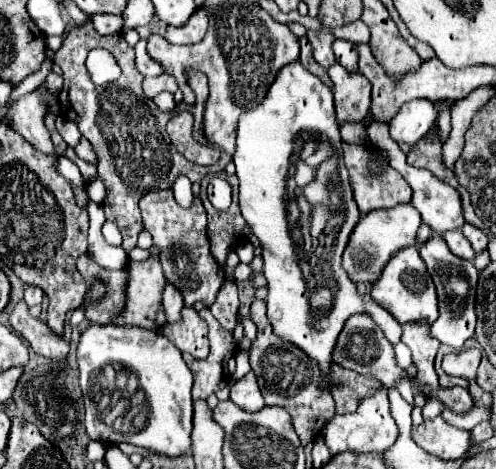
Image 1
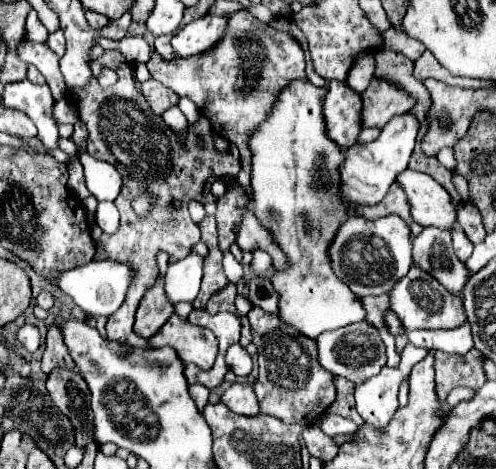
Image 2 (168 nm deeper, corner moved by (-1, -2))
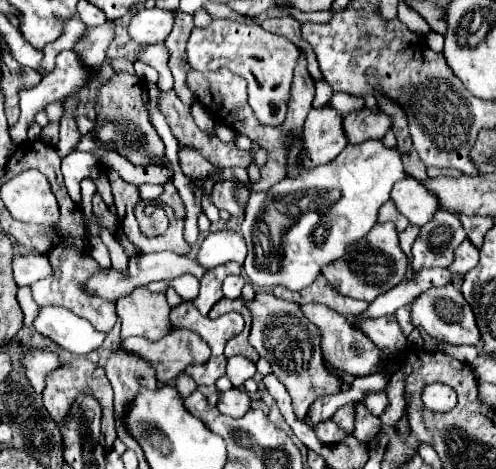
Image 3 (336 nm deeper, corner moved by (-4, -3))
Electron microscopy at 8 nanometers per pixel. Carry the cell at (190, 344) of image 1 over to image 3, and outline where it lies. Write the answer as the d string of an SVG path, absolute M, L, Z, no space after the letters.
M172 329L160 341L128 337L122 345L124 349L150 361L160 383L172 383L188 365L206 363L210 355L208 343L204 343L200 335L184 329Z

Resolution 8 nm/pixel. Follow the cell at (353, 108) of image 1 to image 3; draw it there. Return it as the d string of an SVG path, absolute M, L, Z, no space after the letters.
M334 107L310 109L302 131L306 147L302 165L306 169L330 163L348 145L342 121L344 121L342 113L338 113Z

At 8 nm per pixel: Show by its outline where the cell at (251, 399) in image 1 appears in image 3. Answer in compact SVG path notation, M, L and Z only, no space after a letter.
M232 387L230 391L222 391L218 405L220 413L230 415L230 417L244 417L244 413L248 413L252 409L252 399L248 397L246 391Z

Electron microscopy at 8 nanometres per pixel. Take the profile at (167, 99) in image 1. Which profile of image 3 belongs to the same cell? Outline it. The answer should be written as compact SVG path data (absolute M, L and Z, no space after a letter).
M178 151L178 157L184 175L190 179L204 179L212 171L212 163L208 163L202 155L196 155L196 151Z

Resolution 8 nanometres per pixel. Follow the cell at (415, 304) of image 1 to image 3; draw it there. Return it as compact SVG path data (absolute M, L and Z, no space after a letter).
M456 285L430 287L428 291L420 293L412 301L410 321L416 329L426 331L430 337L442 343L452 343L452 345L478 345L480 343L480 333L474 321L472 307L466 303L466 299L462 297L462 291Z

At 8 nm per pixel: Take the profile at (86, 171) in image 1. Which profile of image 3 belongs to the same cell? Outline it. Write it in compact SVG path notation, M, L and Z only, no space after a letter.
M143 184L138 187L138 190L141 194L143 200L155 200L157 199L163 191L162 185L149 185Z

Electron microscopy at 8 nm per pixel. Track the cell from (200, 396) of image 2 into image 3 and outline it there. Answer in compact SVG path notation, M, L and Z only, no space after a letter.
M180 375L180 377L176 377L176 381L174 381L174 387L186 397L186 395L192 395L192 391L196 391L196 381L192 379L192 377L188 377L188 375Z

